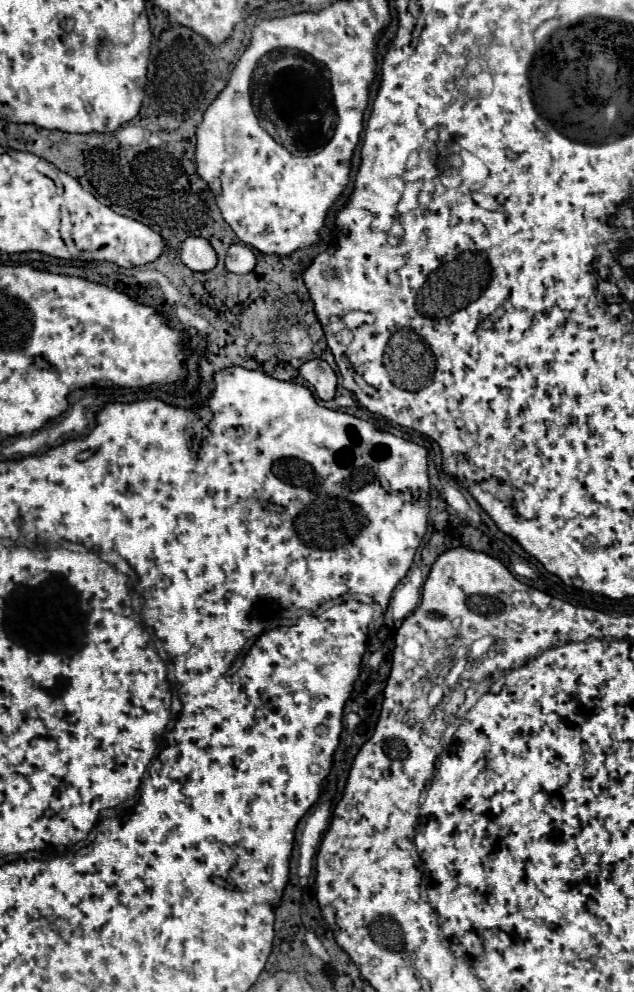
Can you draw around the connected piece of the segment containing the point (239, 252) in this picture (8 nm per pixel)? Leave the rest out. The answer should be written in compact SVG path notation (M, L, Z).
M232 246L226 254L226 268L230 272L252 272L256 264L254 252L248 246Z

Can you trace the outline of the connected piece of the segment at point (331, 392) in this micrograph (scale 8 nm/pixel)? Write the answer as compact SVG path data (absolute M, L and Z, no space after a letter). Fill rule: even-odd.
M310 360L300 368L300 374L304 380L308 380L314 388L320 400L332 400L336 396L336 372L330 368L324 360Z

